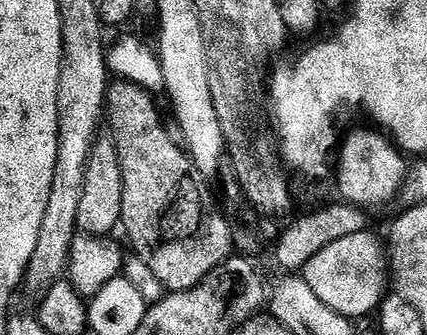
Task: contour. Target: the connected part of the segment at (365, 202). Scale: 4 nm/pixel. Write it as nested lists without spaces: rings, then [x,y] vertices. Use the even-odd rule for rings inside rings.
[[[373,130],[351,131],[341,146],[341,159],[335,162],[337,186],[345,197],[342,199],[362,208],[385,206],[395,201],[407,181],[406,155],[384,133]]]

